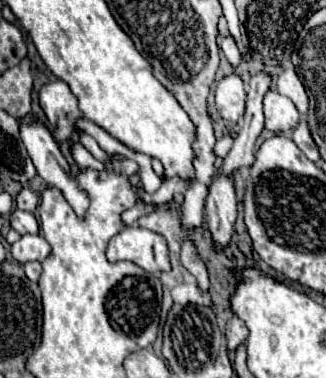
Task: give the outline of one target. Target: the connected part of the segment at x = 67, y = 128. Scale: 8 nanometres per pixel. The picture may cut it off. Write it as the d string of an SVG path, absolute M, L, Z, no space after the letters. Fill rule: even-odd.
M56 79L40 89L40 107L44 109L52 129L54 129L54 139L68 141L72 131L74 131L74 121L82 115L76 97L72 95L70 87Z

